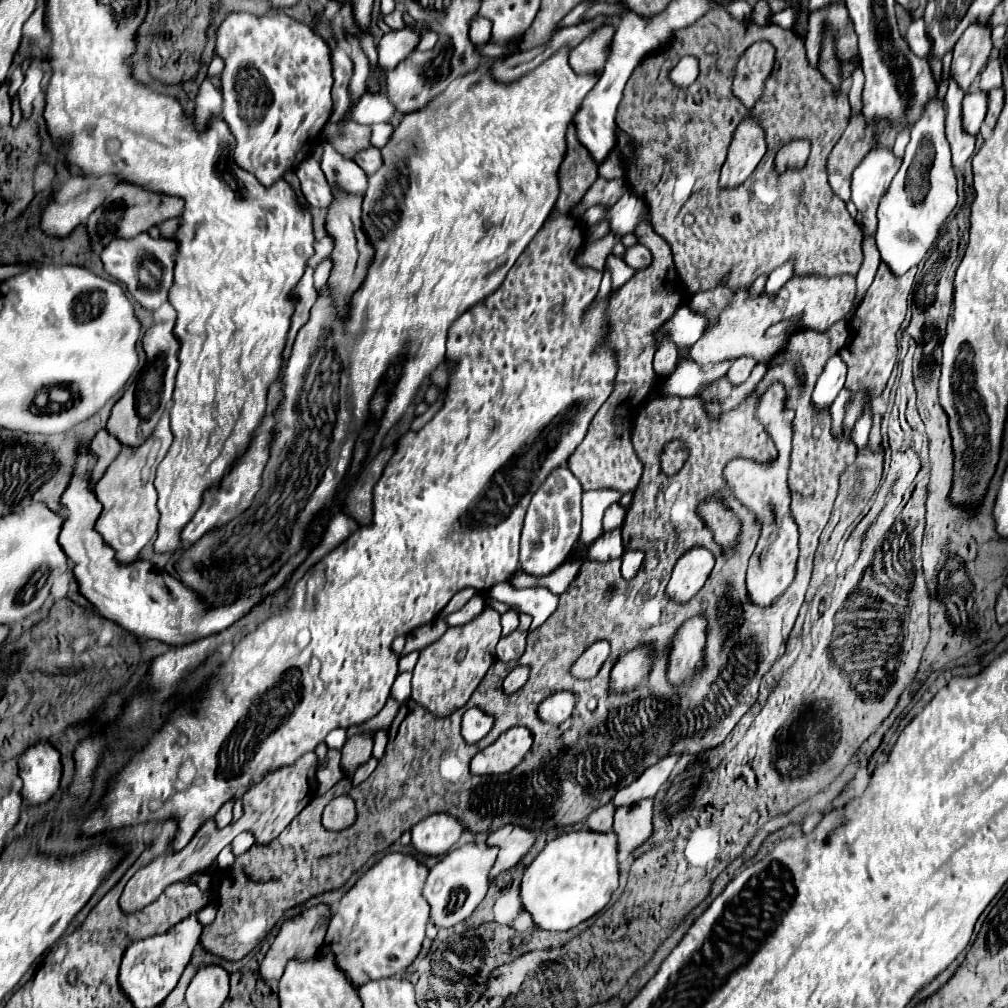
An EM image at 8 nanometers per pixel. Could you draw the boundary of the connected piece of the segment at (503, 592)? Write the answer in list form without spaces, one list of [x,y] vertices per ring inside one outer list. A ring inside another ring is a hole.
[[[503,582],[495,588],[491,588],[489,596],[493,596],[499,602],[511,604],[521,612],[531,614],[533,622],[531,622],[529,630],[543,624],[543,620],[547,620],[555,612],[557,602],[559,602],[559,596],[553,594],[549,588],[523,588],[523,590],[517,590],[509,582]]]

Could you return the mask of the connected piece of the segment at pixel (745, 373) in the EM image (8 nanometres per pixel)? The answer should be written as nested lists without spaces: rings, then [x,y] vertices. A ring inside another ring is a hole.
[[[751,356],[739,358],[739,360],[735,360],[735,362],[731,364],[731,368],[727,370],[725,378],[727,378],[733,386],[739,386],[739,384],[743,384],[743,382],[749,378],[749,374],[751,374],[751,370],[753,370],[755,364],[757,364],[757,362],[755,362],[755,358],[751,358]]]

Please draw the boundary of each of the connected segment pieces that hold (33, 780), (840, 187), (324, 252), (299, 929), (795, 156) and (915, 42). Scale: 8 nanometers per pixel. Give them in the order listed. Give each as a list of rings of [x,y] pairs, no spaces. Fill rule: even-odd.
[[[47,742],[31,746],[19,762],[19,776],[23,780],[21,798],[27,806],[41,806],[59,792],[63,766],[61,754]]]
[[[853,116],[843,138],[837,142],[837,150],[831,152],[829,184],[837,196],[849,202],[851,196],[851,172],[873,148],[873,130],[867,130],[863,118]]]
[[[325,234],[325,238],[321,238],[321,240],[315,242],[315,254],[309,258],[309,266],[311,268],[317,266],[331,252],[333,252],[333,238],[331,238],[331,234]]]
[[[317,904],[317,906],[307,908],[305,912],[289,918],[289,920],[285,920],[277,938],[273,940],[263,964],[261,964],[261,976],[265,978],[265,982],[279,980],[289,958],[311,958],[313,954],[317,954],[317,950],[323,946],[329,918],[331,918],[331,906],[329,904]]]
[[[793,140],[786,144],[776,154],[775,170],[777,174],[783,174],[790,168],[802,168],[811,151],[808,140]]]
[[[911,18],[911,24],[909,24],[907,34],[905,34],[905,40],[907,40],[907,44],[911,46],[911,50],[915,50],[915,54],[919,54],[921,58],[929,58],[931,42],[929,42],[929,38],[925,36],[923,18]]]

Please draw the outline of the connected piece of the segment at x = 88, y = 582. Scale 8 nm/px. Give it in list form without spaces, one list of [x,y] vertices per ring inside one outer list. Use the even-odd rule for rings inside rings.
[[[81,450],[73,480],[61,498],[61,504],[69,510],[69,514],[59,534],[59,544],[63,546],[65,554],[75,562],[75,576],[81,594],[97,608],[97,612],[103,618],[113,620],[137,638],[155,638],[171,646],[181,646],[205,638],[209,634],[217,634],[231,626],[235,620],[239,620],[239,616],[243,616],[249,610],[249,606],[263,600],[267,594],[271,594],[271,590],[277,590],[287,580],[287,576],[299,566],[299,562],[303,562],[307,556],[307,550],[301,550],[279,570],[277,576],[273,576],[263,586],[257,586],[251,592],[239,596],[235,604],[221,606],[219,610],[203,610],[203,606],[199,606],[199,598],[195,598],[195,594],[191,594],[191,590],[187,590],[167,570],[157,570],[151,562],[145,560],[137,560],[133,564],[115,562],[113,550],[103,542],[103,538],[93,528],[95,518],[101,512],[101,506],[95,494],[87,490],[91,460],[93,456]]]

